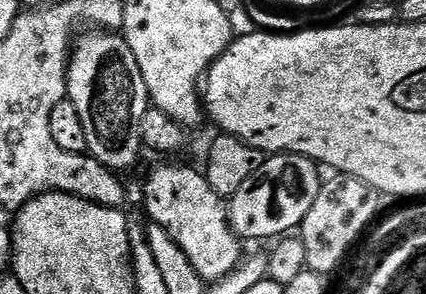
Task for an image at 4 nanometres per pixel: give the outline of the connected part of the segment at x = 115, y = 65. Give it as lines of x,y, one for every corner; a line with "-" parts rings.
85,31
76,38
69,58
67,100
75,103
76,109
79,110
79,119
83,123
83,131
87,134
89,144
88,156
114,171
129,169
136,163
137,156
143,153
141,144
143,115
151,108
151,102
147,83
143,83
143,71
139,71
139,63
120,32

